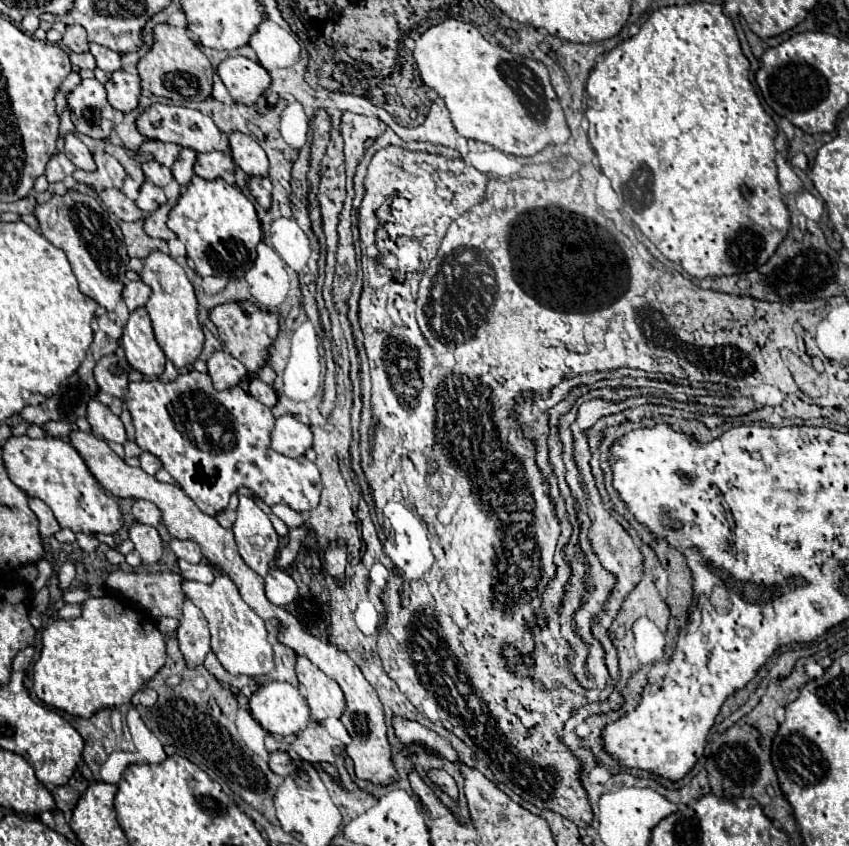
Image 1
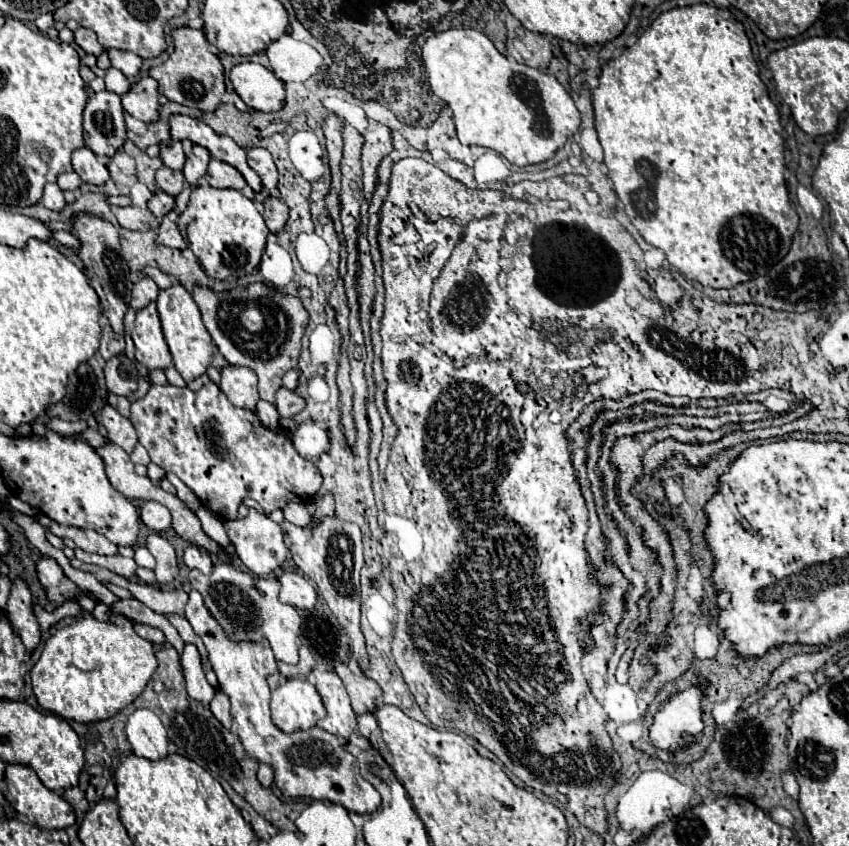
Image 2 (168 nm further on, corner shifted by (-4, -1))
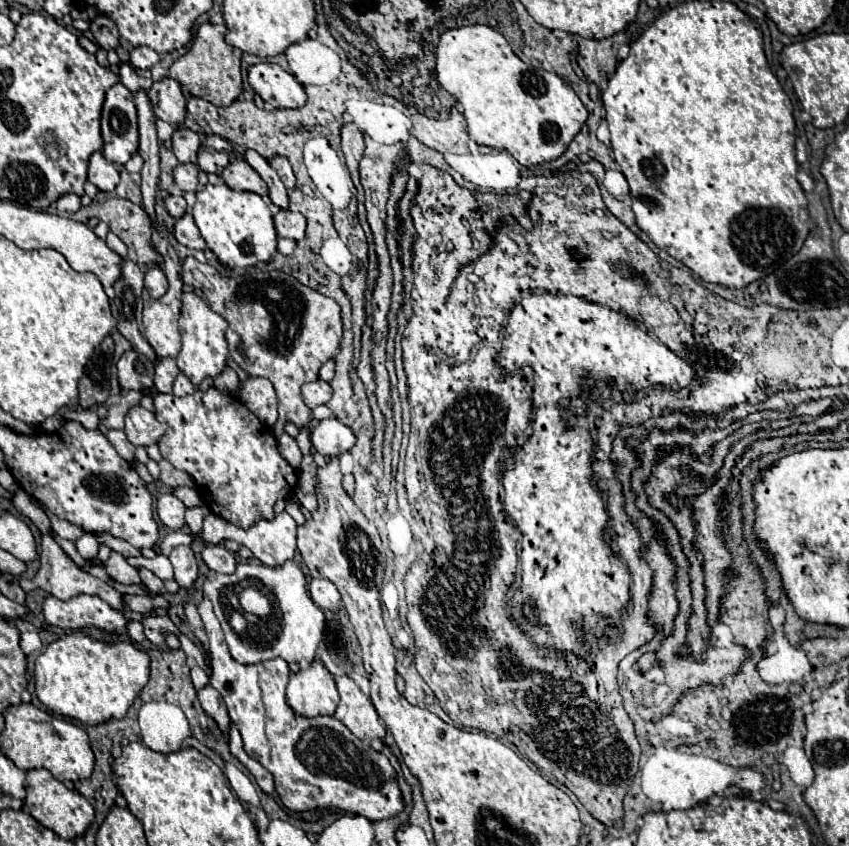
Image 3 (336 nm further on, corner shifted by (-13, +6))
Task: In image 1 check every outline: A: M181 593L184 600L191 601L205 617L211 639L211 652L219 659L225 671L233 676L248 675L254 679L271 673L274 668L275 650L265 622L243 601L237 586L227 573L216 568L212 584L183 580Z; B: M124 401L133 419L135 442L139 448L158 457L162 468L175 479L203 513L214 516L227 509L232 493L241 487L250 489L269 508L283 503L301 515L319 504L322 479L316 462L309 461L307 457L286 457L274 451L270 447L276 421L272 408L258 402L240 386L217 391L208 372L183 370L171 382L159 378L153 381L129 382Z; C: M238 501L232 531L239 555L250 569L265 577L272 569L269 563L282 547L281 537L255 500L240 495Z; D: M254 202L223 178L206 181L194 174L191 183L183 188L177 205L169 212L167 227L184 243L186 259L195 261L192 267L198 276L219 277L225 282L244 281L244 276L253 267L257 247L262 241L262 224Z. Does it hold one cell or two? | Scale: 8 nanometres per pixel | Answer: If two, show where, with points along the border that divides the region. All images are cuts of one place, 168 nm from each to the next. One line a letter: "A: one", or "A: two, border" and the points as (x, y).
A: one
B: one
C: one
D: one

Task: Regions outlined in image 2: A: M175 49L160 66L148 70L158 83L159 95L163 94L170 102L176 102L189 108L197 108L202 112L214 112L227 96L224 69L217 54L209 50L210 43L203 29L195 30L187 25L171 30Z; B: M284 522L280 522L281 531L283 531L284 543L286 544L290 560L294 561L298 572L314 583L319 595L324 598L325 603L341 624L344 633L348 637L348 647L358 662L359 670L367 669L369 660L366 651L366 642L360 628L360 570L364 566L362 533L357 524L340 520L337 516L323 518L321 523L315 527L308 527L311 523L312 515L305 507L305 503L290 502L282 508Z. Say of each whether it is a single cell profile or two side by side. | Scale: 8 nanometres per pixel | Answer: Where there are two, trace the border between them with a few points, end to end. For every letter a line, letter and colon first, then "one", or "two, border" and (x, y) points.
A: one
B: two, border (284, 520), (286, 519), (296, 525), (307, 527)

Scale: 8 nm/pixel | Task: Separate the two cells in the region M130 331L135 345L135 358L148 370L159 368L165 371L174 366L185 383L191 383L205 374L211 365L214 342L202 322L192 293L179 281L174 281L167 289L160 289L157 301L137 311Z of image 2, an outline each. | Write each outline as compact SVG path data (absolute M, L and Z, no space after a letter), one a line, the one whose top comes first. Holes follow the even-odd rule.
M174 281L167 289L160 289L155 303L174 367L185 383L191 383L192 380L205 374L207 367L211 365L215 347L209 331L202 322L199 307L192 293L188 292L179 281Z
M155 302L137 311L130 331L135 345L135 358L139 364L151 371L156 368L165 371L174 366Z

